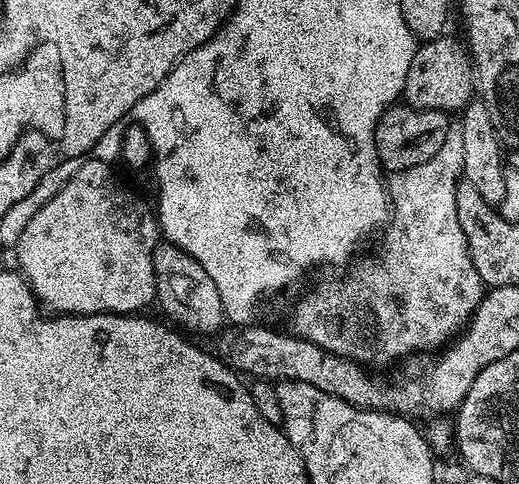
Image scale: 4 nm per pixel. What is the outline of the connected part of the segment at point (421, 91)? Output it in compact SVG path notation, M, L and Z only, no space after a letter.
M443 35L434 41L423 41L415 48L401 95L401 100L407 106L454 115L465 109L475 96L476 74L467 46L459 38L458 42L450 36Z

